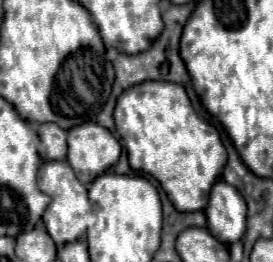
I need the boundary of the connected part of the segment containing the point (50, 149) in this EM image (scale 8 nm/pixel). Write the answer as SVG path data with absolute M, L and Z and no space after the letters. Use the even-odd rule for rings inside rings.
M30 123L30 125L40 137L40 145L38 145L40 166L46 161L66 159L66 131L64 129L60 129L55 123L44 123L44 125Z

